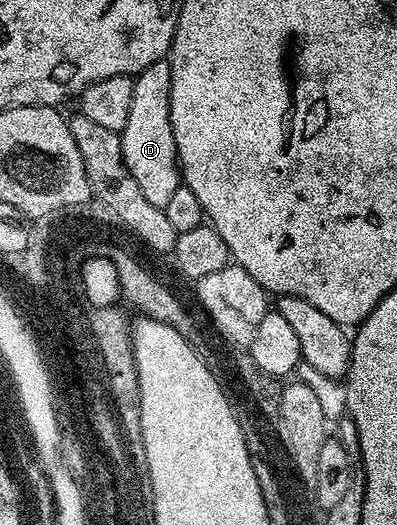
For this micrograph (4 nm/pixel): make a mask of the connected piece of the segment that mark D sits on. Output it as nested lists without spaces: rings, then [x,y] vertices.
[[[167,58],[146,65],[134,76],[134,97],[130,97],[130,117],[126,117],[126,129],[118,134],[122,145],[122,157],[130,177],[138,181],[138,189],[146,196],[150,205],[165,207],[170,202],[174,189],[182,185],[180,160],[176,158],[174,129],[170,121],[170,81],[172,65]]]

